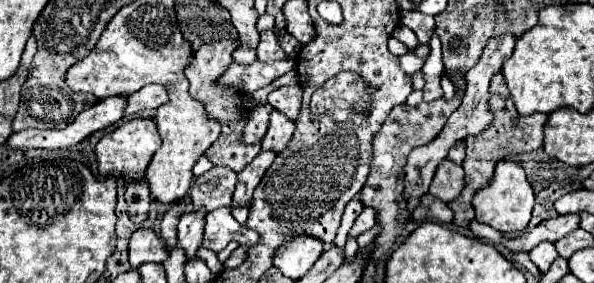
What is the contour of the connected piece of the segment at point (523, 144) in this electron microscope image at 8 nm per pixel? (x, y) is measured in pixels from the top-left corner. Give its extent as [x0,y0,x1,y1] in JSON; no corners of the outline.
[448,75,548,229]

